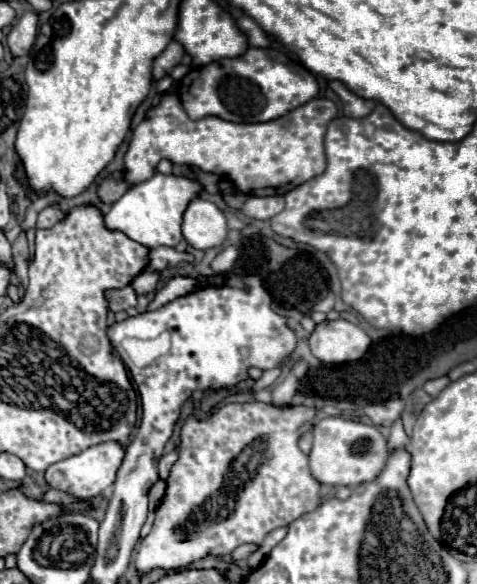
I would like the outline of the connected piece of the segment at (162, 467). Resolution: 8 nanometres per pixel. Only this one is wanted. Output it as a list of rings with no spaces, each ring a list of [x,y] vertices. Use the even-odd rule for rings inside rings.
[[[171,451],[171,453],[165,453],[165,455],[159,459],[159,479],[161,479],[159,483],[165,483],[171,467],[173,467],[175,461],[177,461],[177,457],[179,457],[179,453],[177,453],[177,451]]]

